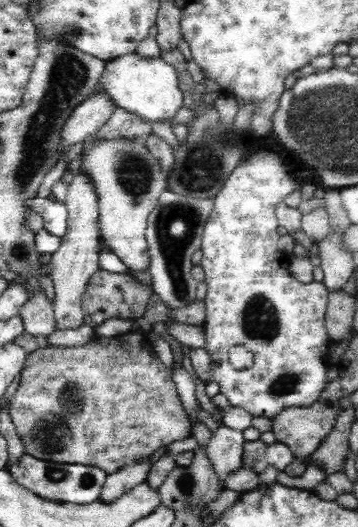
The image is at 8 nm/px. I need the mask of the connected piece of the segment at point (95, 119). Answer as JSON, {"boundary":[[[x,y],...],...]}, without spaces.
{"boundary":[[[93,93],[75,107],[61,130],[59,153],[64,154],[69,146],[85,141],[93,136],[101,126],[105,126],[116,104],[107,93]]]}

